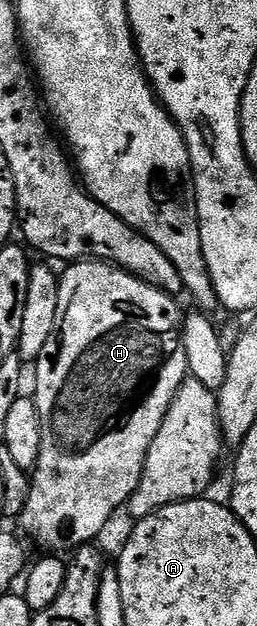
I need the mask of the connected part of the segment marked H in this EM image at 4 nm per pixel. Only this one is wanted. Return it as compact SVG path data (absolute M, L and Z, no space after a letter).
M82 260L80 262L74 262L72 264L66 265L64 267L64 272L60 275L60 286L58 288L58 314L55 316L55 328L51 332L51 336L47 339L47 344L44 345L42 354L35 361L35 368L37 368L37 394L35 393L35 401L37 404L37 415L39 416L39 424L41 425L41 439L39 440L39 460L36 466L33 467L31 471L31 477L29 479L29 495L27 496L27 504L23 508L19 519L19 525L21 525L20 533L24 535L26 539L34 538L39 545L42 546L42 551L45 552L57 552L57 550L62 546L66 552L72 552L86 544L92 543L93 538L97 538L101 534L101 529L108 524L113 518L113 513L117 509L124 507L128 503L129 498L137 490L137 486L141 482L141 473L145 467L145 461L147 460L147 452L151 448L151 444L155 440L155 436L159 432L159 428L163 424L163 420L167 416L167 412L171 408L173 403L173 398L179 392L179 388L184 384L187 375L189 374L189 365L187 364L187 356L185 355L185 349L181 343L181 331L175 328L175 323L178 321L177 310L173 307L173 302L175 302L174 295L164 294L159 288L155 288L151 284L147 284L143 279L135 277L133 274L128 274L126 270L122 270L120 266L113 265L112 262L99 262L96 260Z

